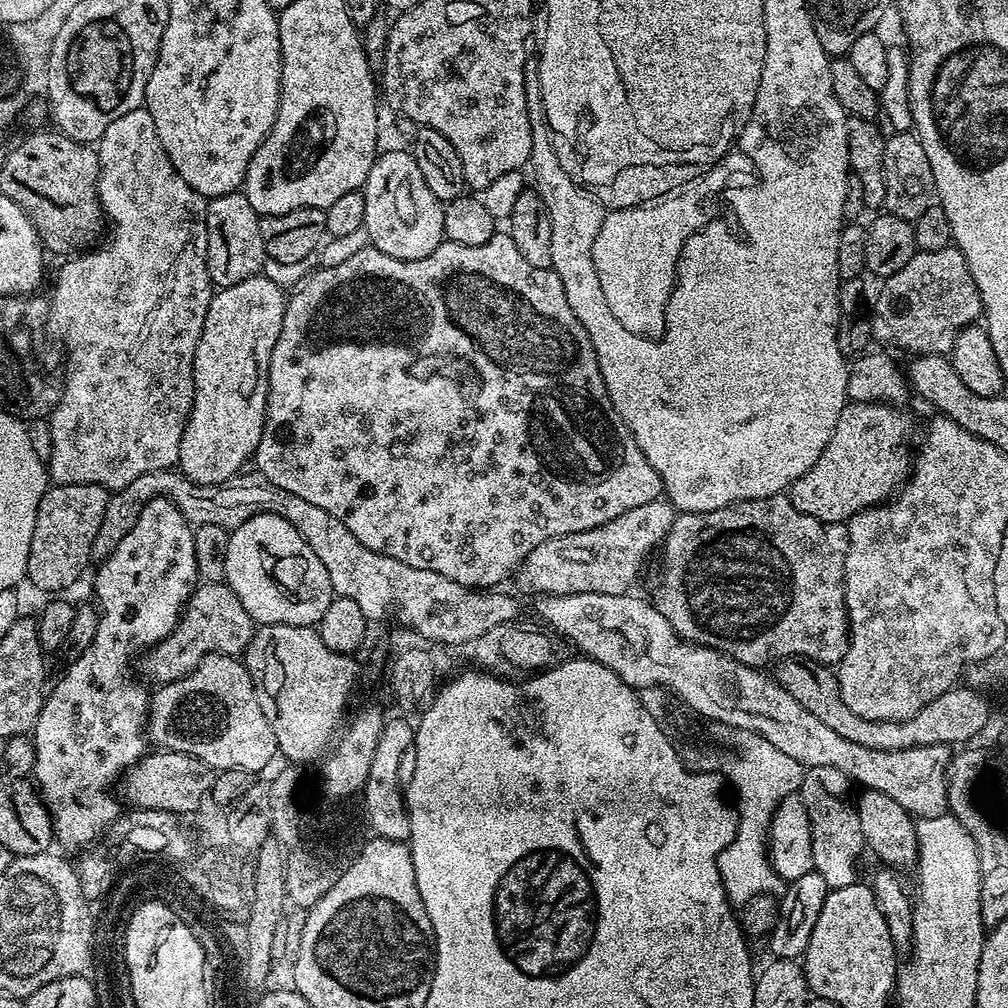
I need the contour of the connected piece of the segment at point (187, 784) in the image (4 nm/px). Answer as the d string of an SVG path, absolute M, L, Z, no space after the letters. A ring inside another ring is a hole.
M167 750L149 751L122 777L123 799L137 809L166 810L172 812L195 812L205 807L212 795L214 769L206 762L185 752Z

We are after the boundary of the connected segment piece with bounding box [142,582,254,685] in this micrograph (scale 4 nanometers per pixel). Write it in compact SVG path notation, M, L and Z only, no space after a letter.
M204 582L184 606L176 629L165 640L143 653L144 672L157 685L169 684L172 680L190 674L207 656L234 656L243 654L254 631L254 621L246 614L246 606L238 602L238 594L223 582Z

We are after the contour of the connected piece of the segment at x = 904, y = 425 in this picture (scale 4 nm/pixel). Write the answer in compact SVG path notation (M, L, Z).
M887 402L845 404L818 462L793 482L792 505L823 523L845 523L854 514L885 503L905 483L910 472L908 439L912 436L912 420L904 410Z

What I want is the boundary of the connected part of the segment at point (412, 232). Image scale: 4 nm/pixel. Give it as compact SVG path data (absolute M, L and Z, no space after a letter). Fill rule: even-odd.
M411 151L384 152L377 155L374 166L370 166L370 174L366 178L363 189L366 202L366 218L363 231L368 232L371 247L382 250L382 254L390 254L390 258L417 260L426 258L426 254L434 254L436 247L444 243L444 204L426 186L426 178L422 178L422 170L418 170L418 162Z

